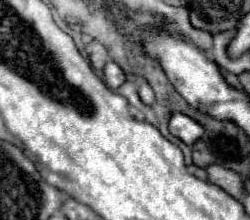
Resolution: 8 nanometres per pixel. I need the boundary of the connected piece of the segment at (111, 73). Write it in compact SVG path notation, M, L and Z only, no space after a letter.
M109 61L109 63L105 65L103 73L105 73L105 85L107 85L109 89L113 89L113 91L115 91L117 87L121 87L121 85L127 81L123 69L121 69L115 61Z

